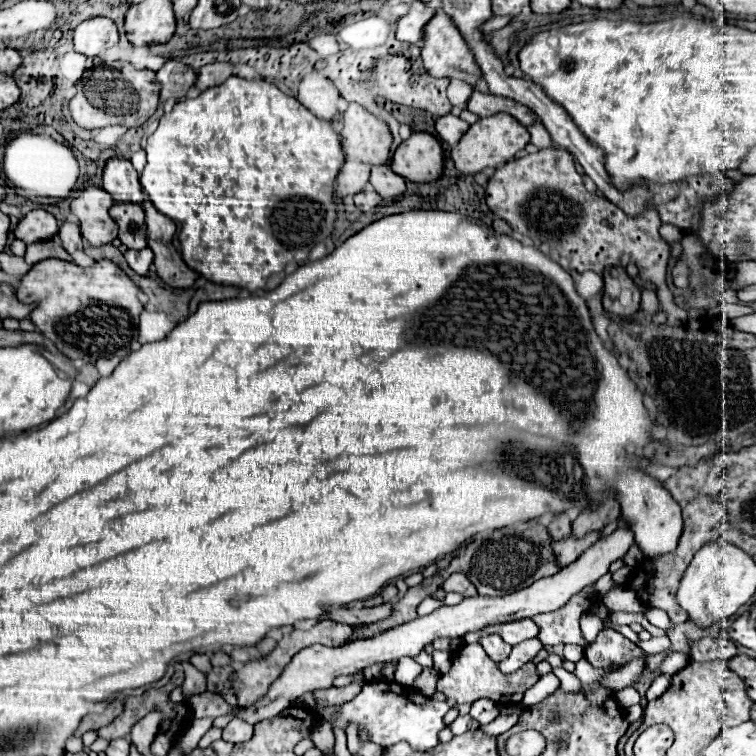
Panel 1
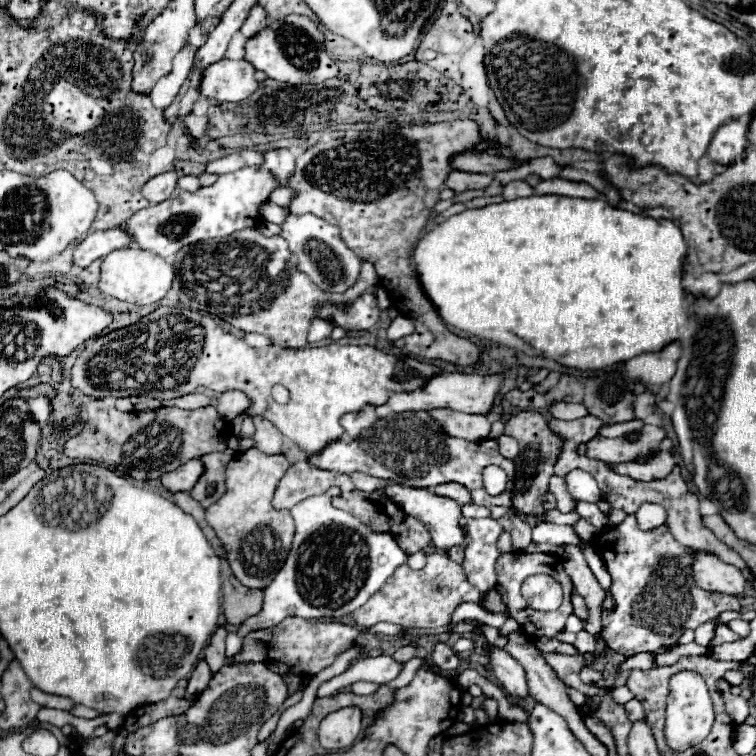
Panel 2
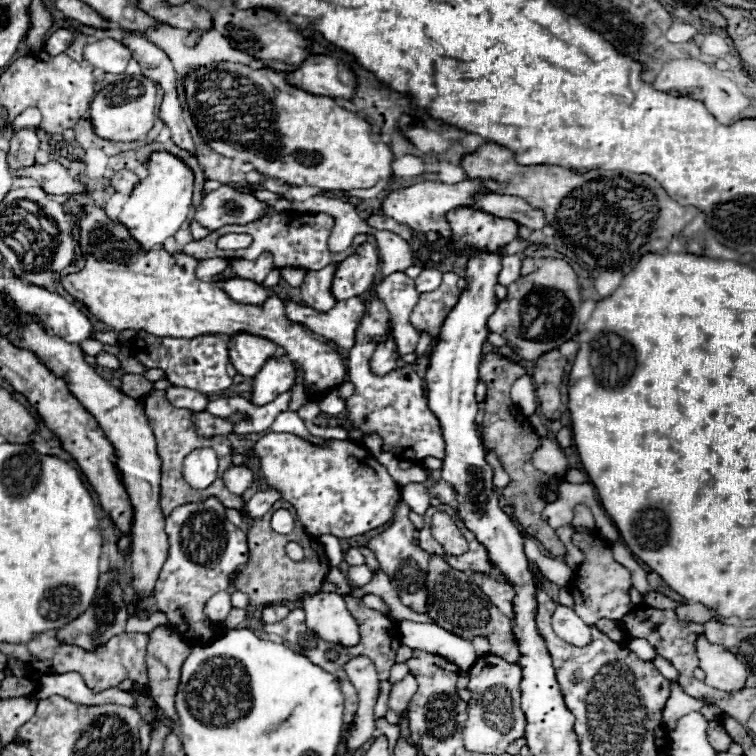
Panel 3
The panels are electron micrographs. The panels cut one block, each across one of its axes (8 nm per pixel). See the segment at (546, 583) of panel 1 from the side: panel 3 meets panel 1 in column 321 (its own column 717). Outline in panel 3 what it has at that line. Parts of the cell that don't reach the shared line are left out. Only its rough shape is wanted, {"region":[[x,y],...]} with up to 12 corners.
{"region":[[700,636],[696,654],[704,684],[738,692],[746,666],[730,650]]}

